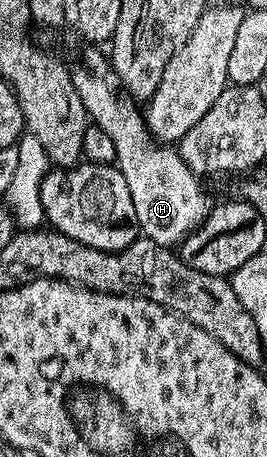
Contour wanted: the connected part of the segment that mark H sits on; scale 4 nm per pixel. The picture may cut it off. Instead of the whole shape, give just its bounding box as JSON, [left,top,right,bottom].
[73,55,212,248]

